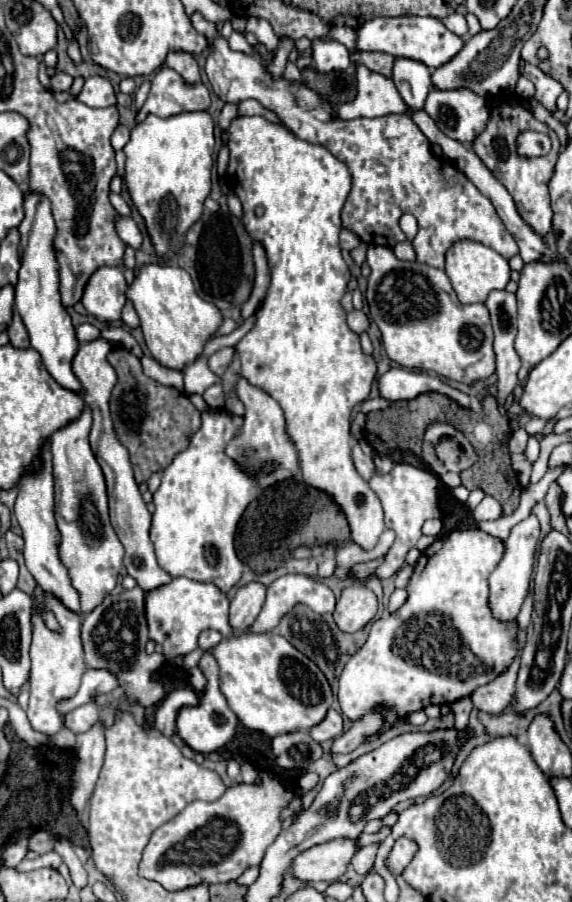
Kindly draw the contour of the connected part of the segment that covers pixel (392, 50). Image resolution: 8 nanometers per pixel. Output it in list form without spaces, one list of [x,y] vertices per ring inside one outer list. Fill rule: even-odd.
[[[378,17],[364,23],[358,29],[358,49],[360,51],[382,51],[390,55],[406,55],[408,59],[418,59],[428,67],[436,69],[448,63],[460,49],[464,47],[464,39],[448,31],[440,19],[436,17]]]

